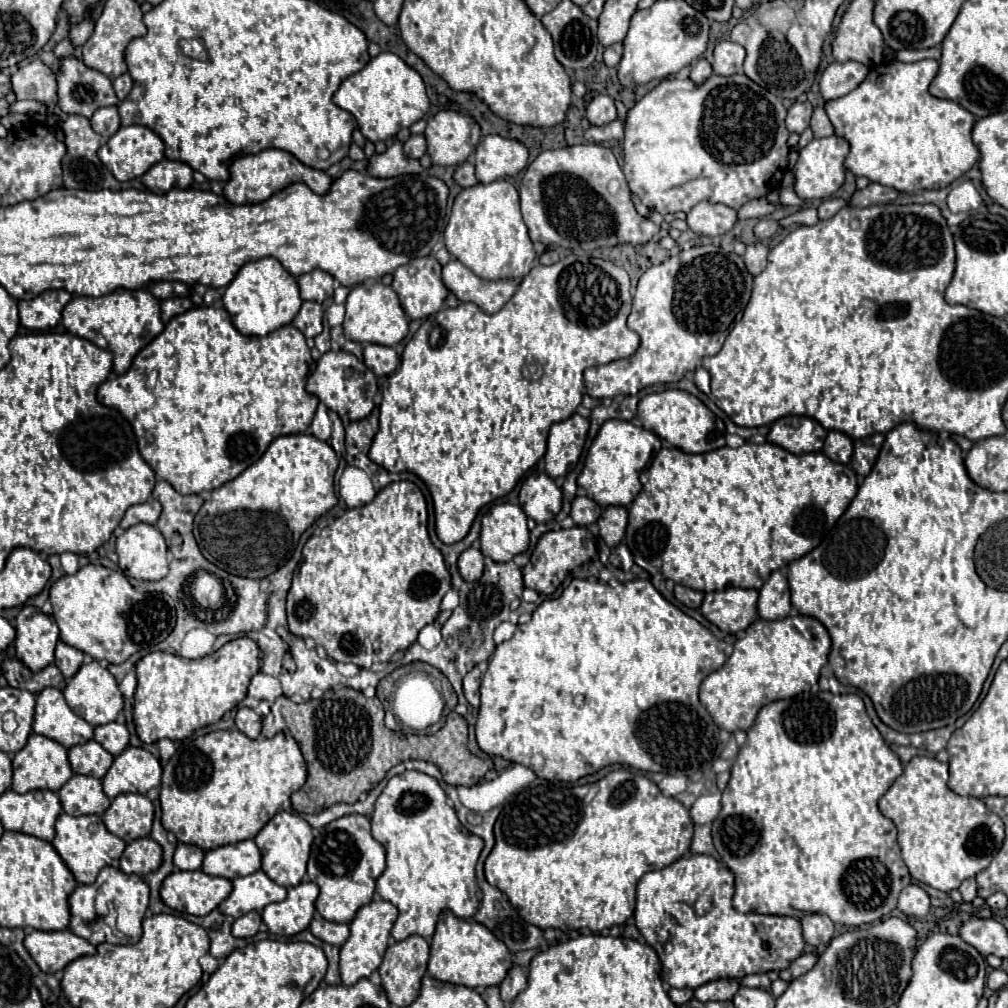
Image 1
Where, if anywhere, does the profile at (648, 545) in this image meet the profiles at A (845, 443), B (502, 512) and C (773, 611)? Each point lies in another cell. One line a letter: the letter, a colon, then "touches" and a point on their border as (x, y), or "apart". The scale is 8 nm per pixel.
A: touches (833, 460)
B: apart
C: touches (769, 576)

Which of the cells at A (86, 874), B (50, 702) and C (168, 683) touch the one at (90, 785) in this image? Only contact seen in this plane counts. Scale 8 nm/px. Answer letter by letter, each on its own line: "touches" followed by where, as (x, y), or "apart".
A: touches (82, 815)
B: apart
C: apart

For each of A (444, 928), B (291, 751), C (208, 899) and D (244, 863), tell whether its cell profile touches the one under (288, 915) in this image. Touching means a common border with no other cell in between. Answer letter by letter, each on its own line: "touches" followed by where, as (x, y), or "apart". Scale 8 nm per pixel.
A: apart
B: apart
C: apart
D: apart

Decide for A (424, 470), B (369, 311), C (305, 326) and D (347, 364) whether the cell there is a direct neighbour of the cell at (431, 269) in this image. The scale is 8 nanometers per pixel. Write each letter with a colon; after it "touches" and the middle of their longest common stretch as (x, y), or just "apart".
A: touches (433, 314)
B: touches (400, 302)
C: apart
D: apart

